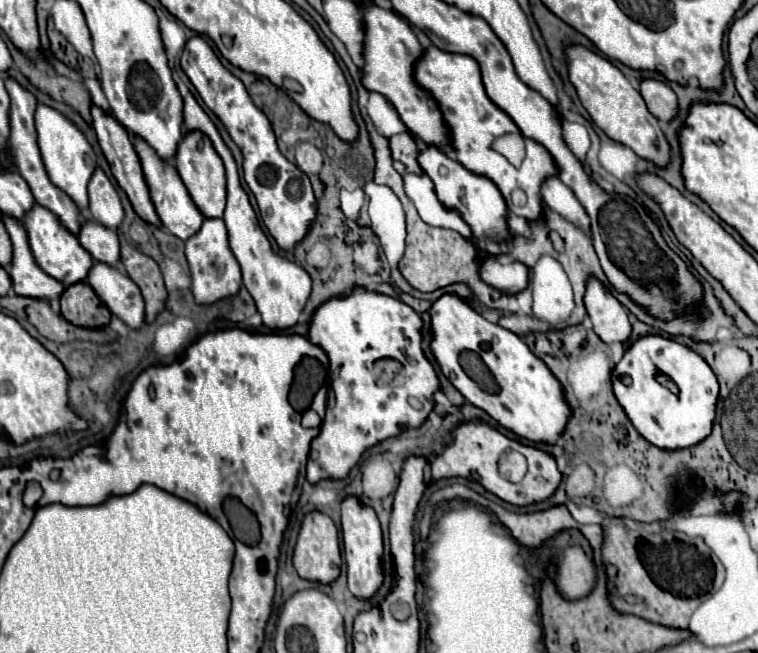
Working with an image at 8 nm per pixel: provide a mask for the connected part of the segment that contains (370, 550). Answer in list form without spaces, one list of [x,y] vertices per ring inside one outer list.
[[[347,496],[341,502],[341,532],[343,532],[343,552],[345,552],[345,564],[347,564],[349,590],[357,598],[371,598],[383,582],[383,572],[381,572],[383,536],[381,536],[381,526],[375,516],[375,510],[363,504],[359,498]]]

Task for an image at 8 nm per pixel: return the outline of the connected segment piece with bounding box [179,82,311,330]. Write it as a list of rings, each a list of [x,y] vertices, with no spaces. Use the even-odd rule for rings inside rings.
[[[179,82],[179,90],[185,102],[185,130],[203,130],[203,134],[207,134],[215,146],[215,150],[219,152],[225,170],[227,170],[227,206],[225,206],[225,226],[229,232],[229,244],[231,250],[241,266],[243,272],[243,284],[245,288],[251,292],[251,296],[255,298],[257,310],[261,310],[263,316],[263,324],[269,326],[271,330],[279,328],[289,328],[293,324],[297,324],[297,318],[311,294],[311,278],[309,274],[295,262],[289,262],[287,258],[279,256],[273,252],[271,242],[267,240],[265,232],[259,226],[259,220],[255,216],[253,206],[249,204],[249,196],[247,192],[241,188],[239,182],[239,174],[237,174],[237,164],[233,160],[231,150],[225,146],[217,126],[213,124],[213,120],[207,116],[207,112],[199,106],[197,98],[187,90],[187,86],[183,82]]]

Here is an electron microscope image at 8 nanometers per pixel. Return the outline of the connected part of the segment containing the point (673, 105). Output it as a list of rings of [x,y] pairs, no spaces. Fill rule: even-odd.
[[[643,78],[639,82],[639,92],[643,96],[643,100],[647,102],[649,112],[655,118],[661,118],[663,122],[671,120],[677,112],[677,96],[675,92],[661,80],[653,80],[653,78]]]

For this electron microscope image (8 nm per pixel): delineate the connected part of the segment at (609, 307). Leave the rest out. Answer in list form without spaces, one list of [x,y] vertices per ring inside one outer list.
[[[597,278],[587,280],[585,288],[585,308],[591,318],[595,334],[611,344],[611,342],[625,342],[631,334],[631,324],[625,308],[619,300],[605,288]]]

